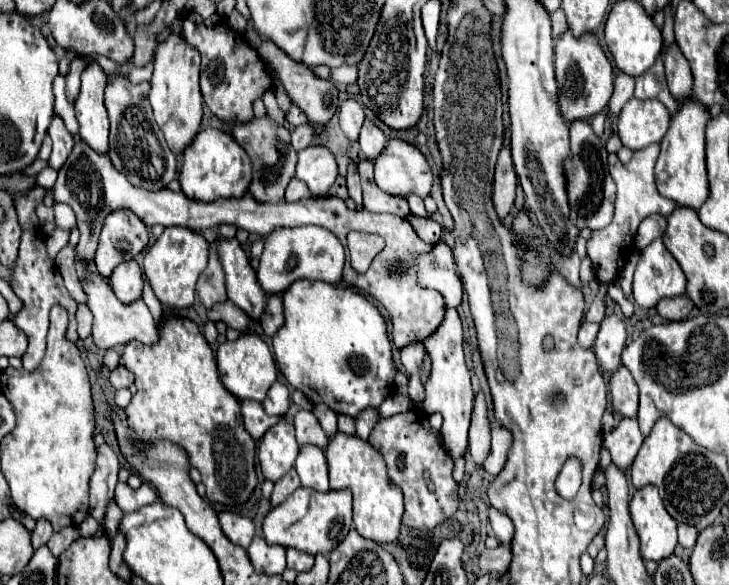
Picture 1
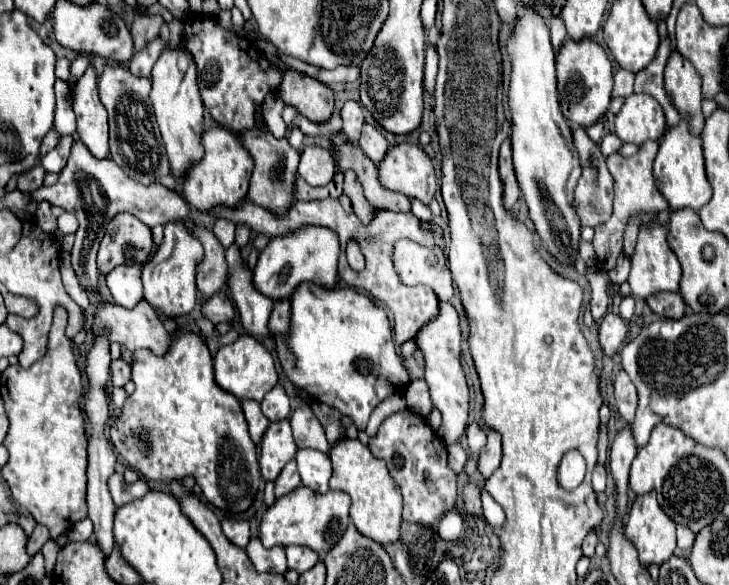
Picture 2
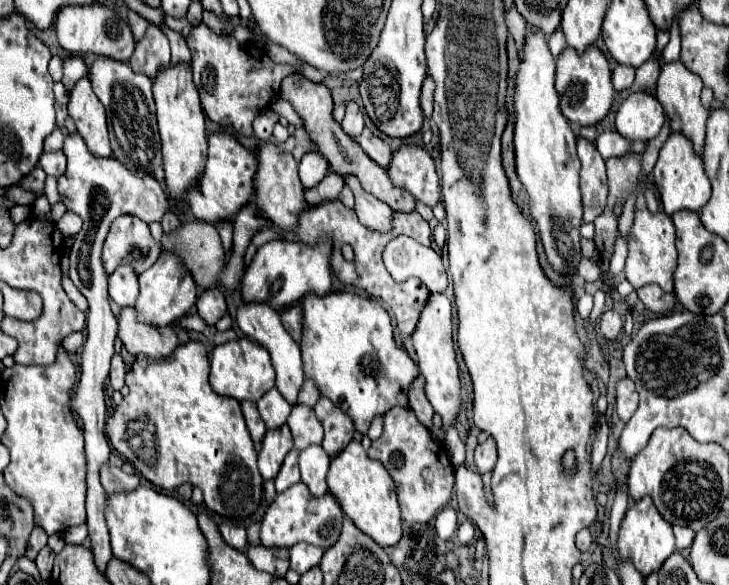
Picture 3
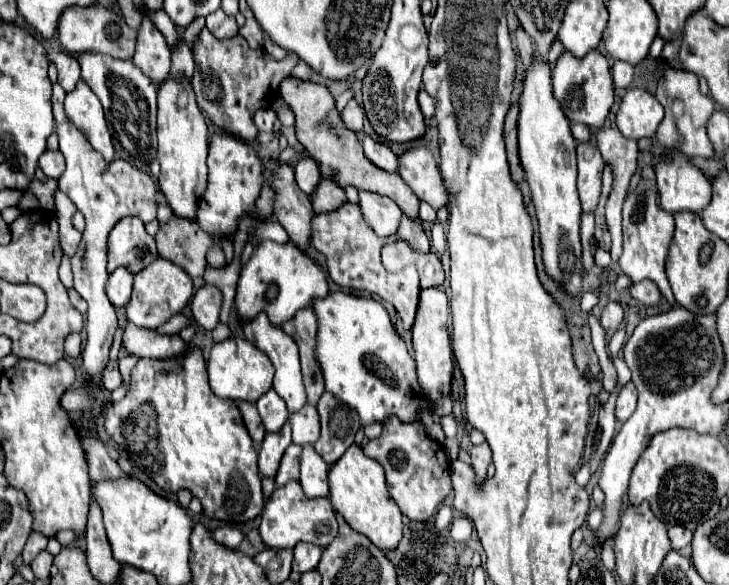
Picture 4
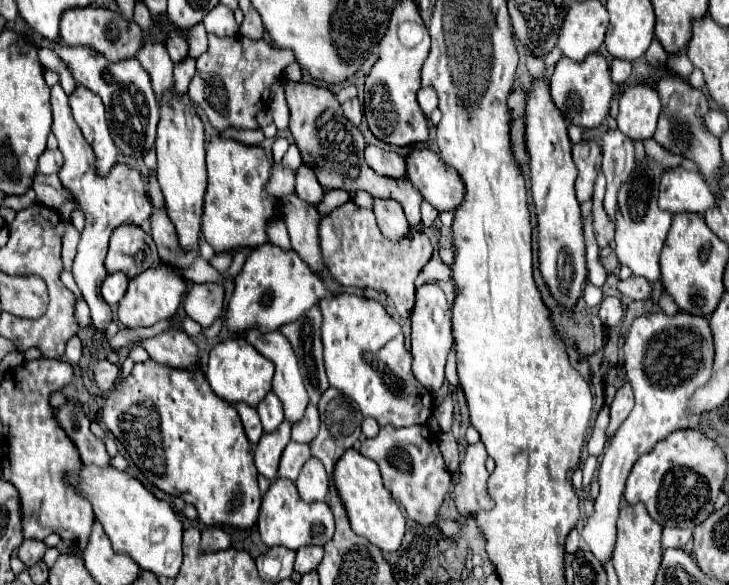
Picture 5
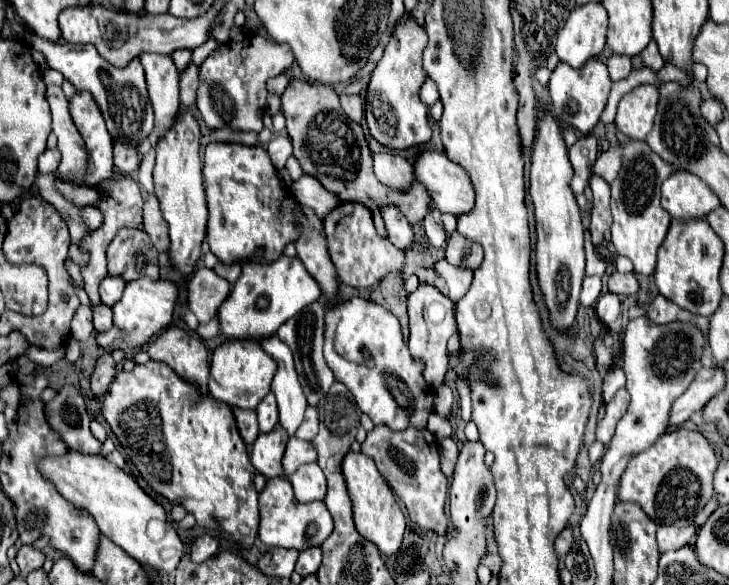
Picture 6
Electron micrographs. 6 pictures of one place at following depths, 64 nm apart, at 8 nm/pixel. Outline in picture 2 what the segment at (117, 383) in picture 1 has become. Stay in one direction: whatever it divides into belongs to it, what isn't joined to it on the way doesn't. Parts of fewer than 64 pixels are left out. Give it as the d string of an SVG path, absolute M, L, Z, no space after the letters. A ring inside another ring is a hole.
M122 358L114 360L110 368L110 376L112 376L114 386L124 386L126 382L130 382L130 364Z

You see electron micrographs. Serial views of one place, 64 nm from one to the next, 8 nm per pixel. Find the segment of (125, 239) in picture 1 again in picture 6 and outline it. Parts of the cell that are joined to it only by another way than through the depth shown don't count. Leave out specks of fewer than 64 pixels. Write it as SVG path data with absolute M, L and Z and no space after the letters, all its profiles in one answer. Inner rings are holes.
M122 228L116 238L112 240L110 248L108 248L108 272L112 276L120 276L126 282L138 280L138 278L152 278L158 280L160 272L158 272L158 252L152 246L152 242L148 240L148 234L144 230L132 230L132 228Z

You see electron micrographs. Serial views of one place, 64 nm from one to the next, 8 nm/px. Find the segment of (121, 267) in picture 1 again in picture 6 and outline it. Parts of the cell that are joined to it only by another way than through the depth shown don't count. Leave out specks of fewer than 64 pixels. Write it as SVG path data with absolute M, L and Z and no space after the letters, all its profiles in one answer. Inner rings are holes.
M108 276L104 282L100 282L100 300L106 306L116 304L124 292L124 286L124 280L120 280L118 276Z

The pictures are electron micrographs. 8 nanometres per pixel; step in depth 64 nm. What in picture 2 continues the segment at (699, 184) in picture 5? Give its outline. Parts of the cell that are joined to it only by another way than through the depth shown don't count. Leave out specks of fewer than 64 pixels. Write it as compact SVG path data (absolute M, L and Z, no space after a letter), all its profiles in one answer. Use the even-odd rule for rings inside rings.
M682 120L674 128L670 128L660 140L660 150L654 160L654 180L658 190L666 198L670 210L680 210L680 208L700 210L712 198L712 186L704 172L700 136L690 136L688 122Z

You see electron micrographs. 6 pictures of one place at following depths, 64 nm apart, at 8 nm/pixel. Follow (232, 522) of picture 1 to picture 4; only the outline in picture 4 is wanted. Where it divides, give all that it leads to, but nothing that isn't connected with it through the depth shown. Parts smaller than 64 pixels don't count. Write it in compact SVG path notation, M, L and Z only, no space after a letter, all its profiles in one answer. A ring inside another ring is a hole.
M220 526L220 528L216 528L216 530L212 530L212 538L218 542L218 544L222 544L222 546L226 546L226 548L238 548L238 544L242 542L242 532L238 530L238 528L234 528L234 526Z

